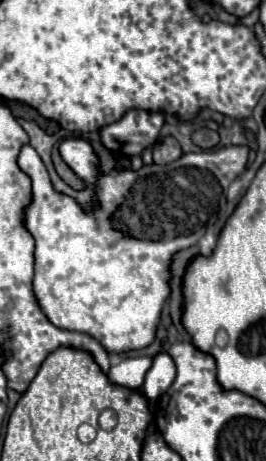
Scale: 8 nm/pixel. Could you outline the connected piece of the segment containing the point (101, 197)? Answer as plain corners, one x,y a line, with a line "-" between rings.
69,137
61,143
63,161
81,179
95,189
97,205
91,209
81,207
73,197
57,193
49,181
49,173
31,145
19,153
19,167
33,181
33,201
25,215
25,225
35,237
35,279
33,291
45,317
59,329
87,333
97,339
107,353
125,353
147,347
155,339
159,313
169,297
169,271
167,265
175,251
195,245
211,217
209,211
219,211
223,205
223,191
231,181
243,173
249,159
247,147
221,147
217,151
185,153
171,165
143,165
139,171
123,169
115,173
101,173
99,157
91,143
79,137

